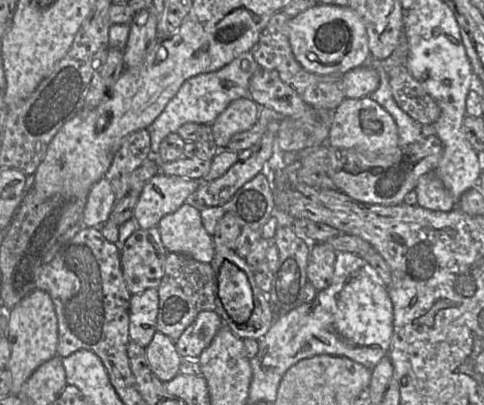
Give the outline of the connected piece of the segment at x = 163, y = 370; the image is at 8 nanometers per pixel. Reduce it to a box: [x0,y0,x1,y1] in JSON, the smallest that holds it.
[145,331,181,382]

